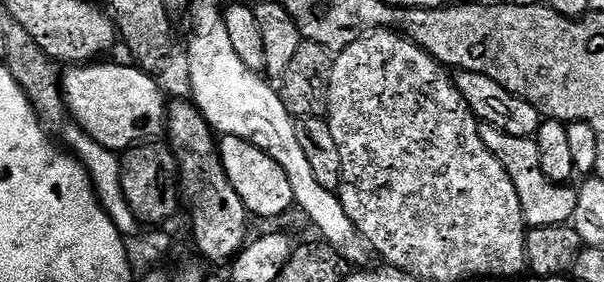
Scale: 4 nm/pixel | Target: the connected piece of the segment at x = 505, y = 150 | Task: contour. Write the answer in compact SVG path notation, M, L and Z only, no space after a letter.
M481 124L481 141L485 144L495 158L507 170L511 182L515 182L515 194L519 194L519 202L523 206L525 222L529 228L542 228L543 226L555 226L556 224L567 224L573 219L577 193L572 187L556 184L543 174L539 166L539 154L537 153L536 139L527 136L512 136L495 130L495 126Z

